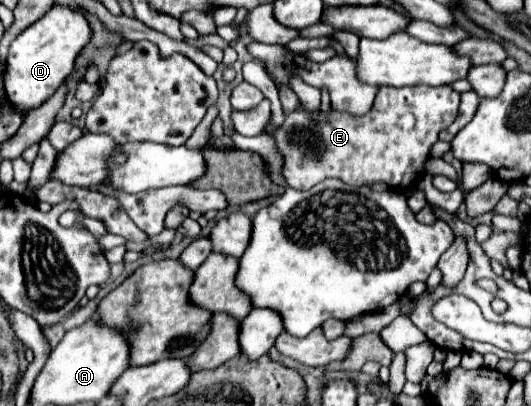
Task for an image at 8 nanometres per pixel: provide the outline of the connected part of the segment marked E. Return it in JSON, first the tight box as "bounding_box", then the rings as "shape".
{"bounding_box":[264,86,460,194],"shape":[[[381,86],[372,110],[364,116],[350,116],[348,112],[338,112],[334,108],[330,112],[310,112],[300,106],[294,112],[284,114],[282,126],[272,126],[272,122],[268,122],[264,132],[274,136],[276,148],[284,158],[282,176],[294,190],[310,190],[326,178],[340,178],[352,186],[382,182],[390,190],[406,194],[406,190],[414,188],[424,176],[430,148],[439,140],[440,130],[454,122],[458,104],[460,94],[450,86]]]}

